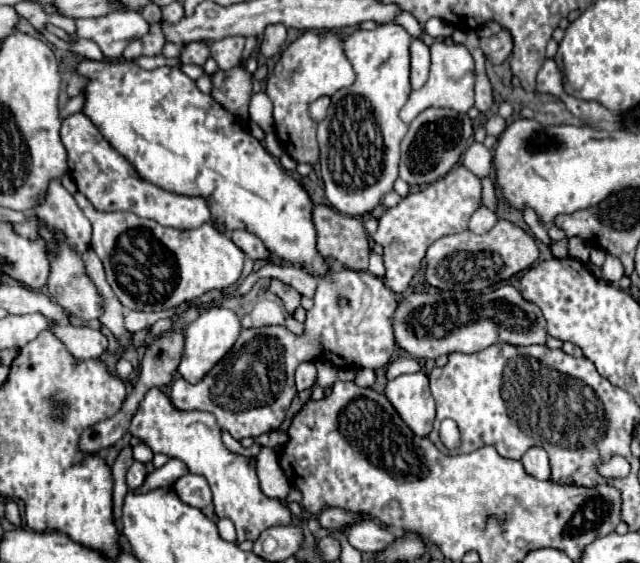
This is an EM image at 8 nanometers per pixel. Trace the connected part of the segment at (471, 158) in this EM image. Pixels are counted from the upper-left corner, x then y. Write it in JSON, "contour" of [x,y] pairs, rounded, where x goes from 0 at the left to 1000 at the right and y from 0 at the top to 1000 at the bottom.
{"contour":[[[736,254],[723,272],[723,293],[745,314],[761,314],[767,304],[767,268],[755,254]]]}

